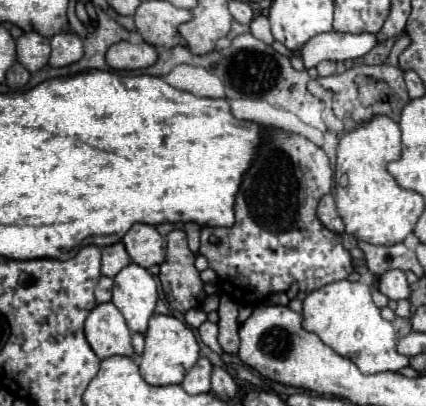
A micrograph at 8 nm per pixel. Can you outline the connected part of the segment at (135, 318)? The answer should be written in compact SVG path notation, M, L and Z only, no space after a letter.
M128 264L114 278L112 302L124 314L128 328L144 334L158 302L156 278L146 268Z

